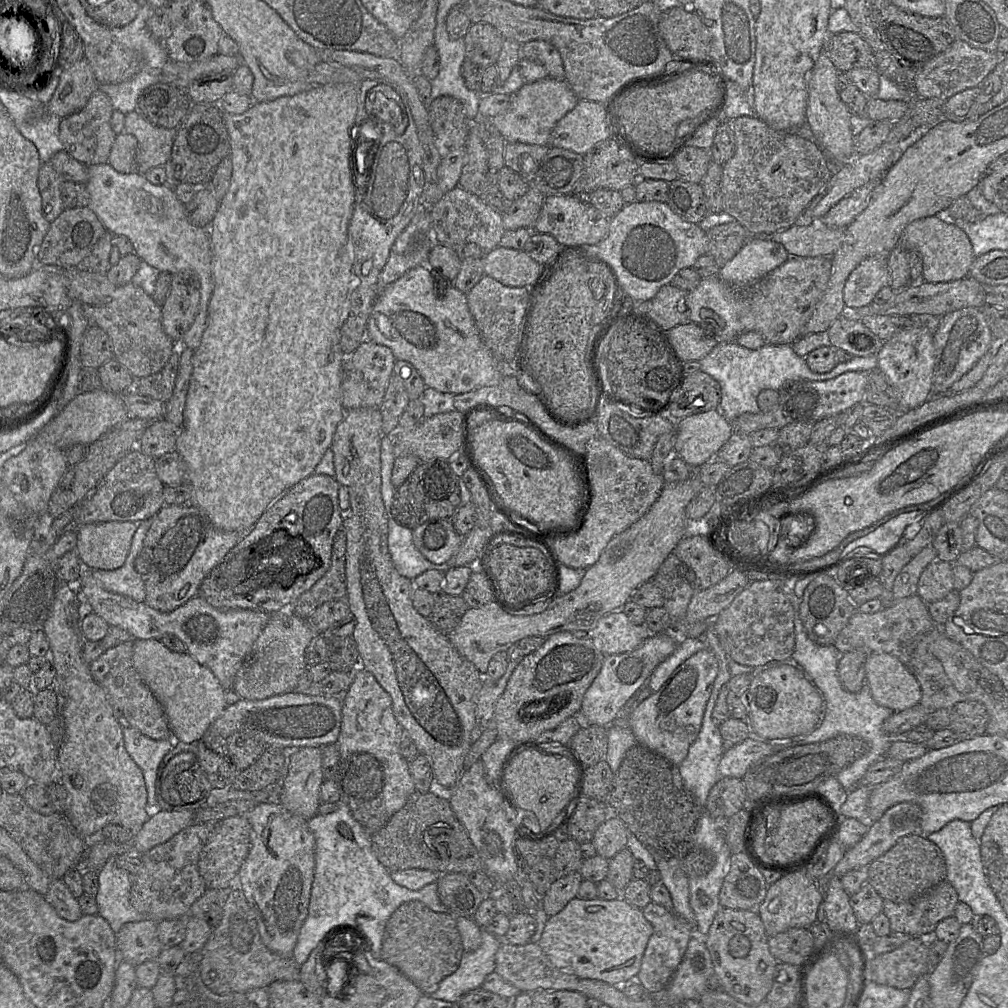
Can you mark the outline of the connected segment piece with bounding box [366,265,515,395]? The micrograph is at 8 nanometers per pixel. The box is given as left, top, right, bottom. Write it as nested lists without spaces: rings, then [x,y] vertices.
[[[428,265],[414,267],[407,271],[399,279],[389,284],[379,293],[376,300],[374,301],[371,313],[367,320],[366,339],[388,347],[392,351],[396,360],[404,360],[411,363],[422,377],[425,386],[436,389],[439,392],[451,393],[453,395],[466,393],[476,388],[494,385],[501,381],[505,375],[515,375],[514,368],[511,367],[510,362],[497,361],[484,345],[479,331],[475,325],[474,319],[470,313],[467,303],[467,294],[461,292],[455,286],[453,286],[454,281],[451,281],[451,286],[445,286],[445,288],[438,287],[437,282],[433,278],[432,270],[433,269]]]

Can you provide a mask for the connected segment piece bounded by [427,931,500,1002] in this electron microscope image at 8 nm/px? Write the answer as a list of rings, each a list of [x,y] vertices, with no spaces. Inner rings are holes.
[[[482,931],[481,946],[474,952],[464,953],[458,969],[443,979],[437,990],[430,995],[432,998],[448,1002],[458,1002],[460,998],[469,991],[482,988],[485,978],[495,971],[496,953],[499,949],[498,937],[486,931]]]

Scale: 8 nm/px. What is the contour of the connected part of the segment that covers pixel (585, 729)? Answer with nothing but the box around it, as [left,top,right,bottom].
[566,722,608,768]

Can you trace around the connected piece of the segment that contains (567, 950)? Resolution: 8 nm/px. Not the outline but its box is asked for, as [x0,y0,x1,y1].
[538,897,653,986]

